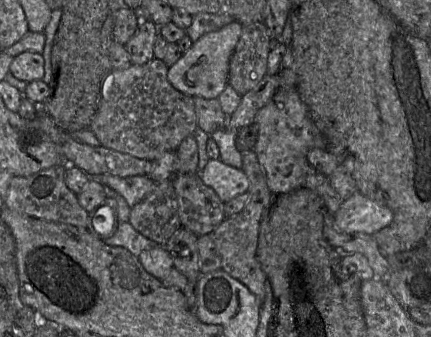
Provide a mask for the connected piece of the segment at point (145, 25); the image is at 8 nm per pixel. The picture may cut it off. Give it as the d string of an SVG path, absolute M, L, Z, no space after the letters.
M143 18L135 35L124 45L132 64L142 65L154 57L154 43L159 27L149 18Z

